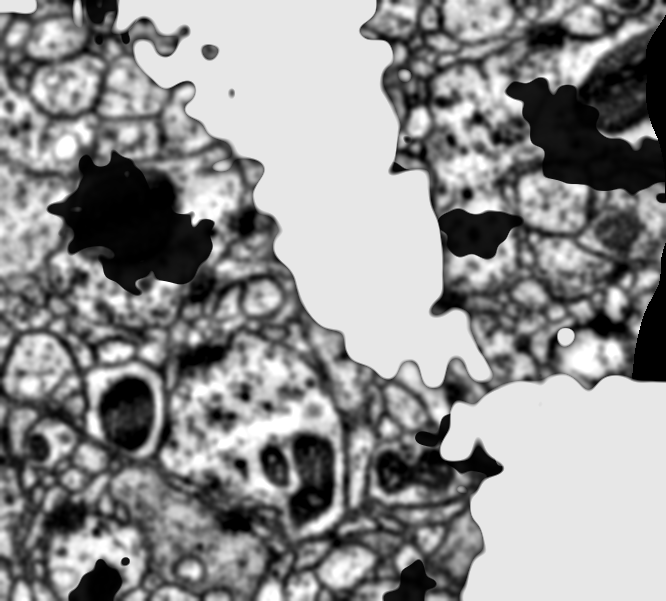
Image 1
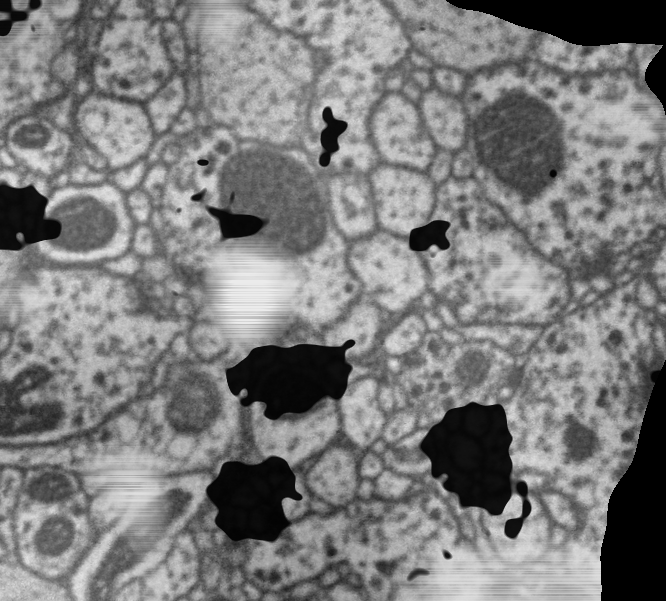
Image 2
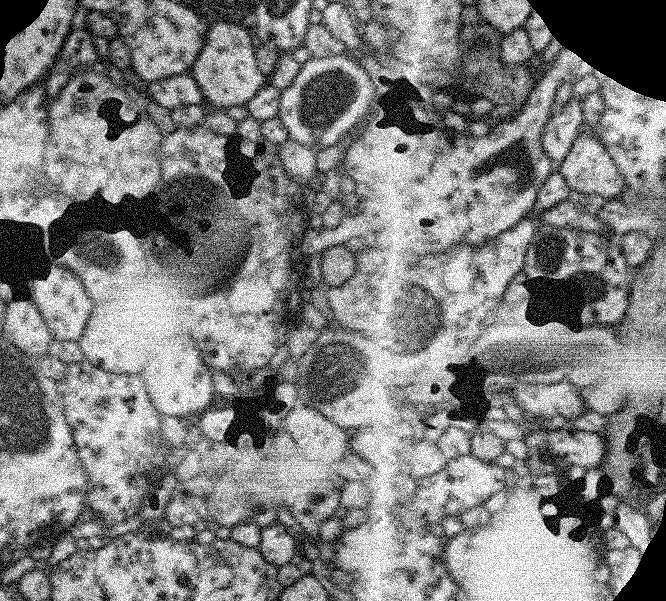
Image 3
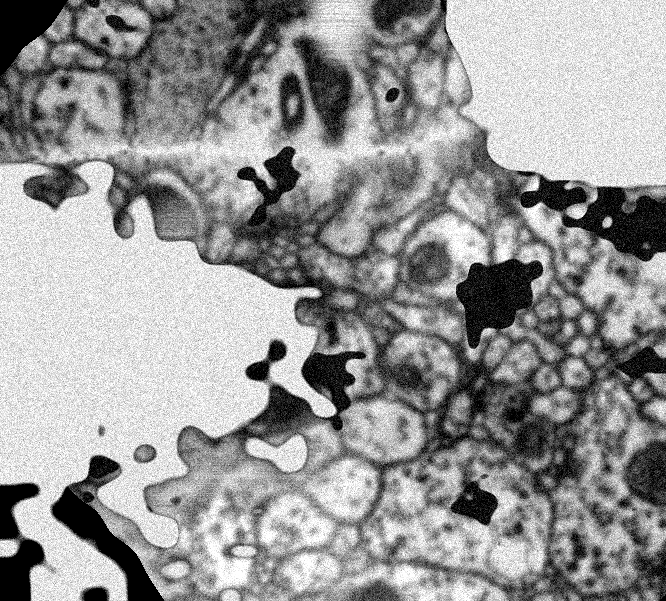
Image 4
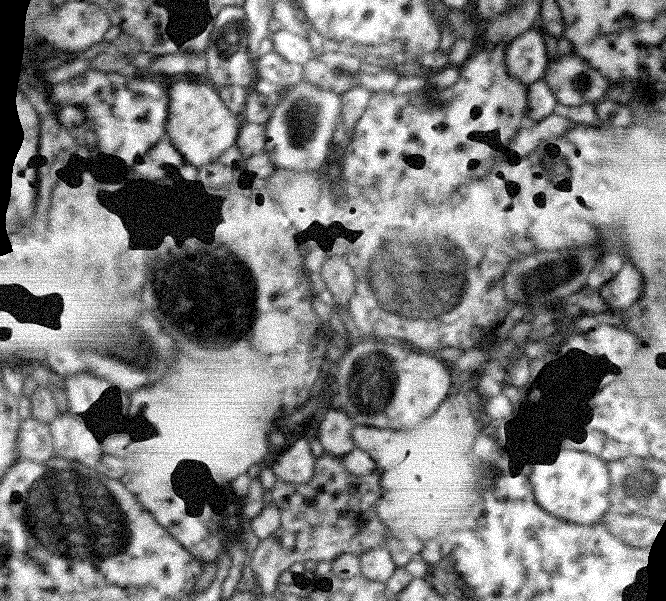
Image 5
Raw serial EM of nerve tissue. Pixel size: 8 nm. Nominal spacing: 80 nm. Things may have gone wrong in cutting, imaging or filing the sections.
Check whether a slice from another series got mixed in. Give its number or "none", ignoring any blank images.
none

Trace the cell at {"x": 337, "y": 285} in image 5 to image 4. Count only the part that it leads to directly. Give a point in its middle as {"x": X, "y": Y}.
{"x": 378, "y": 201}

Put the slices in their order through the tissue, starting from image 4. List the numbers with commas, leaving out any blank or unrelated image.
4, 1, 2, 3, 5

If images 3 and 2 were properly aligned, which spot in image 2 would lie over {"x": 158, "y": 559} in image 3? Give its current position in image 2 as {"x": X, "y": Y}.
{"x": 553, "y": 368}

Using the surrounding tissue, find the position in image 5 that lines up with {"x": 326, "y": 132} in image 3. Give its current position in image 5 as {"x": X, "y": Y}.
{"x": 314, "y": 150}

